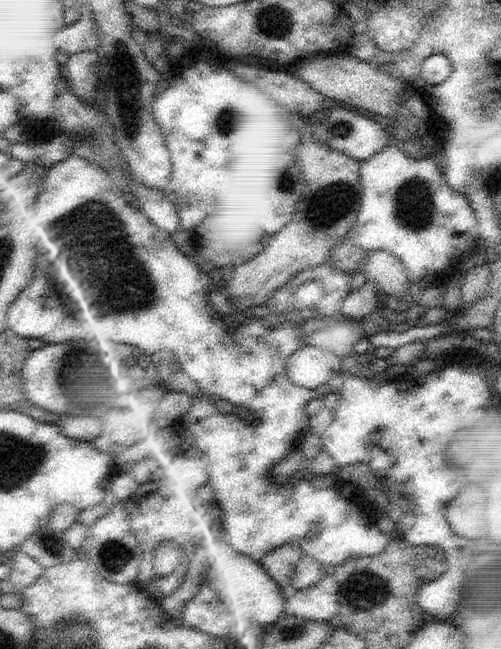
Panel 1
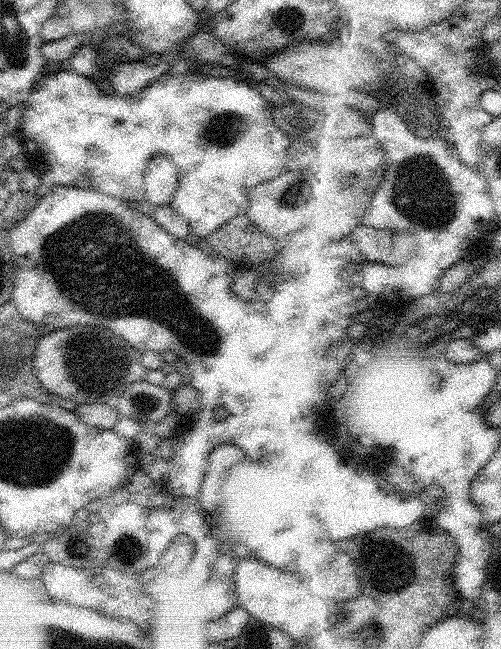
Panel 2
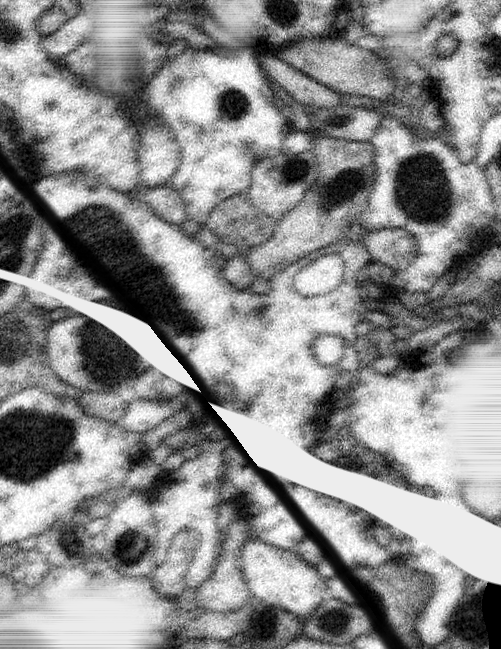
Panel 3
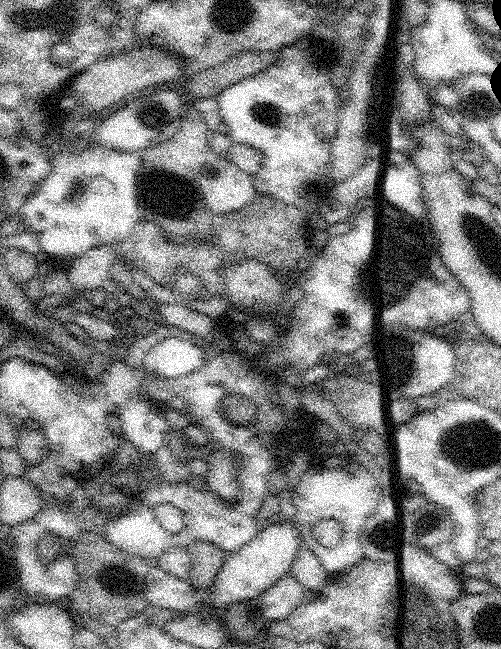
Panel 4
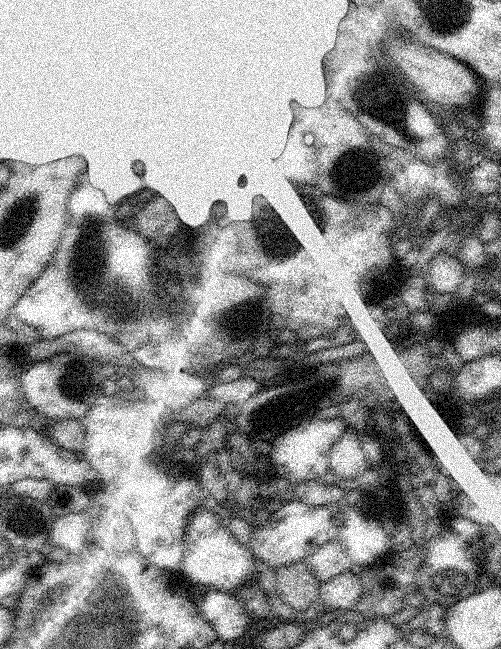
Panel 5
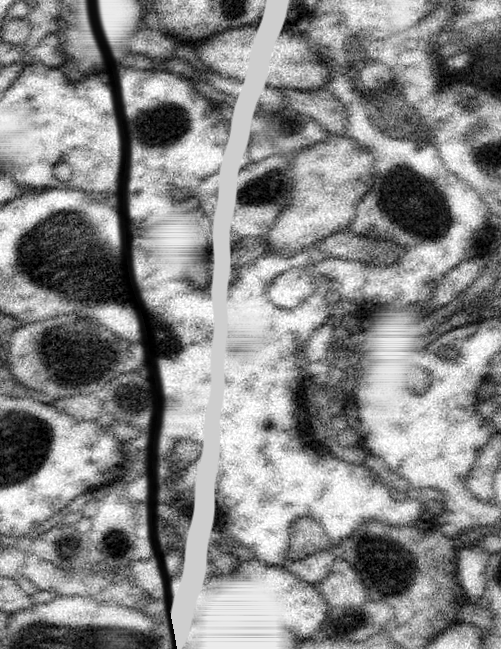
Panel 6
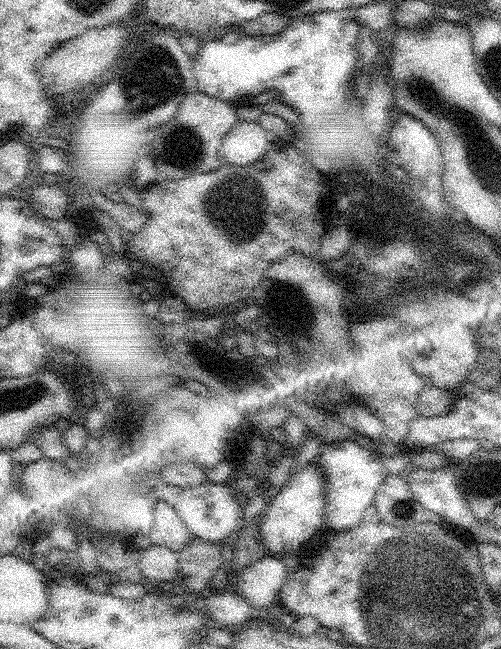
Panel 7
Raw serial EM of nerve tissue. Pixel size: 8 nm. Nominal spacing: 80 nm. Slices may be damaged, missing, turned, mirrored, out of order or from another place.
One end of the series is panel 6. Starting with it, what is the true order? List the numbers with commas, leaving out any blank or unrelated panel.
6, 2, 3, 1, 4, 5, 7

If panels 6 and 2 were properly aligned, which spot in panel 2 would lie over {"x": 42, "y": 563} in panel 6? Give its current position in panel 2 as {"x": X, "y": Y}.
{"x": 58, "y": 567}

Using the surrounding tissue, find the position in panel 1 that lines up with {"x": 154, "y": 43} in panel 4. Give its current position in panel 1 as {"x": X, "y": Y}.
{"x": 346, "y": 53}

